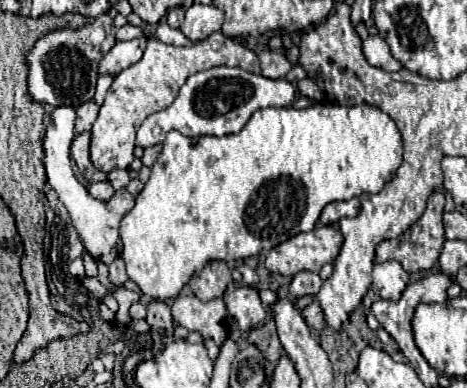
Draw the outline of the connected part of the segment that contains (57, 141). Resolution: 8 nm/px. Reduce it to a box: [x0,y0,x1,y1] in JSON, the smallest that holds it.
[43,106,135,264]

